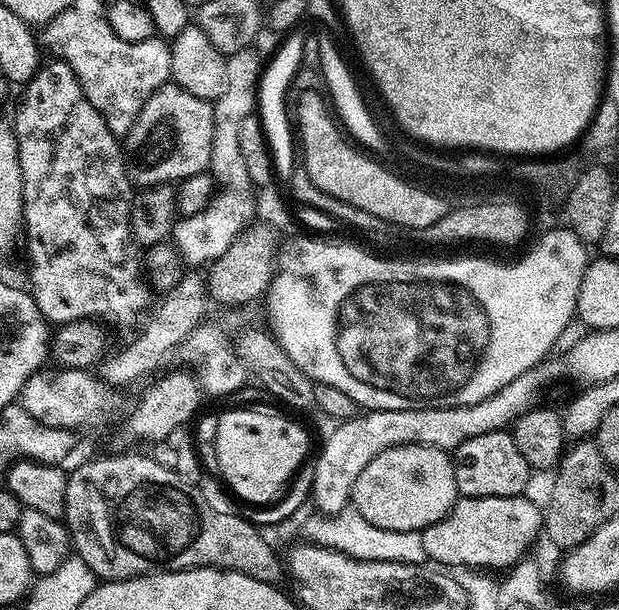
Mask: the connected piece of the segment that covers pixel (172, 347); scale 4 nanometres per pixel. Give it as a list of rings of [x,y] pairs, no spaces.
[[[200,270],[185,271],[182,282],[174,286],[169,292],[163,293],[160,305],[151,313],[152,321],[144,328],[144,333],[136,340],[132,341],[121,352],[114,356],[101,359],[98,365],[98,375],[105,384],[115,386],[115,384],[132,384],[135,380],[140,380],[143,376],[151,377],[159,373],[165,367],[164,363],[171,358],[198,325],[205,319],[208,312],[208,302],[210,303],[210,284]]]

